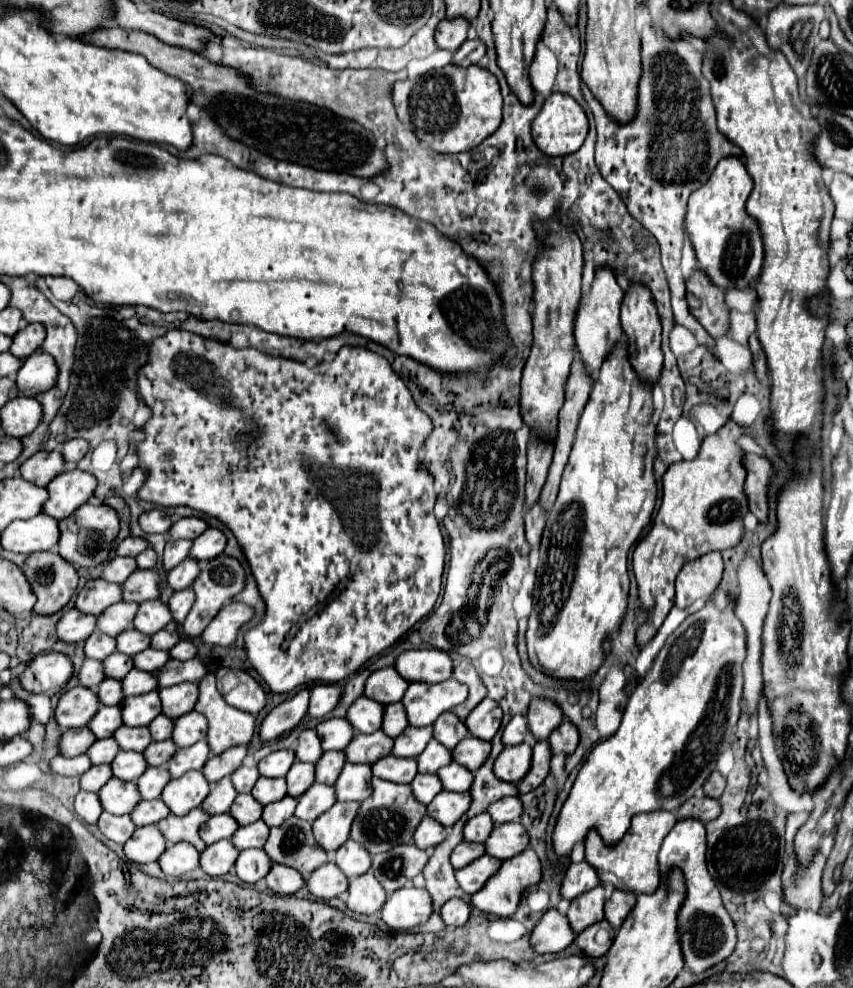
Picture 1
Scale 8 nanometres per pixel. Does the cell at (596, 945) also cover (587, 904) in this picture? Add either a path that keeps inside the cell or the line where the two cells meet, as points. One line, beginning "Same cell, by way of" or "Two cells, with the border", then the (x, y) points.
Two cells, with the border (577, 935), (580, 934), (580, 932), (586, 930), (588, 926), (592, 926), (592, 924), (597, 924), (598, 922), (601, 922), (605, 919)

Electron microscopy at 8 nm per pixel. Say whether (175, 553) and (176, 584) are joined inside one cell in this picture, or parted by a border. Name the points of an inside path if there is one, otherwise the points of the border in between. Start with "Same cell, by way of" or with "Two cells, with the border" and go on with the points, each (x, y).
Two cells, with the border (167, 573), (170, 572), (172, 568), (179, 566), (188, 557)

